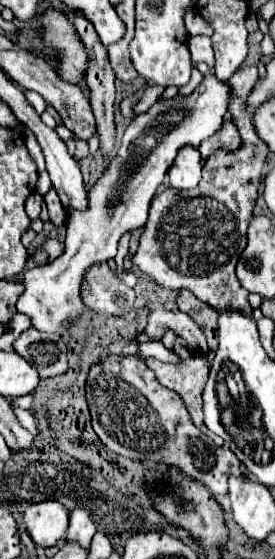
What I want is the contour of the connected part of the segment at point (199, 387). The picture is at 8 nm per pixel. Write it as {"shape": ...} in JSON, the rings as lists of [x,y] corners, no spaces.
{"shape":[[[193,354],[193,358],[181,360],[181,364],[163,364],[155,358],[147,358],[145,364],[155,372],[157,380],[163,386],[175,390],[183,398],[193,422],[199,428],[203,428],[205,422],[203,422],[201,394],[209,378],[207,358],[201,354]]]}

